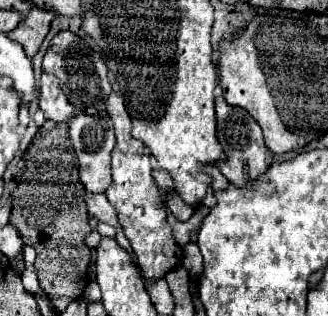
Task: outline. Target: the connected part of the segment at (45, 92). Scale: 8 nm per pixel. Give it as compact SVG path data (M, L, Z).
M43 73L39 85L41 85L39 107L43 109L45 119L59 123L59 121L67 121L75 115L75 107L63 95L63 91L59 87L59 79L55 79L55 75Z

